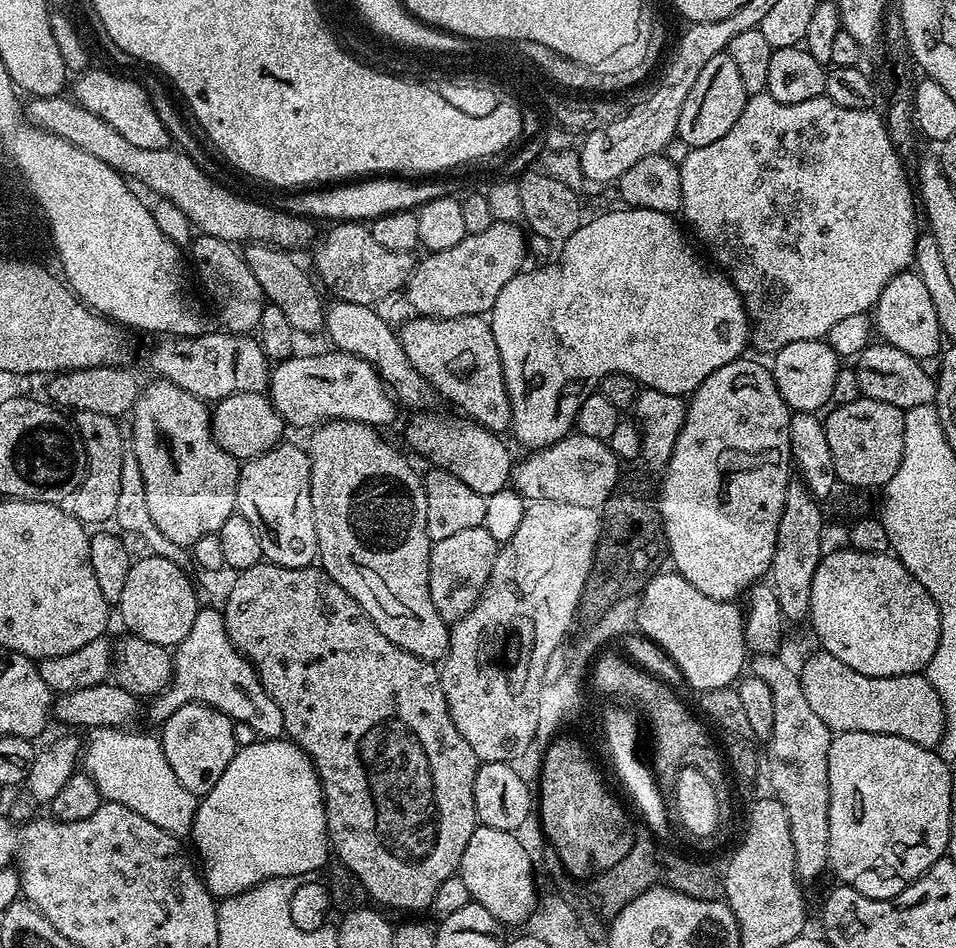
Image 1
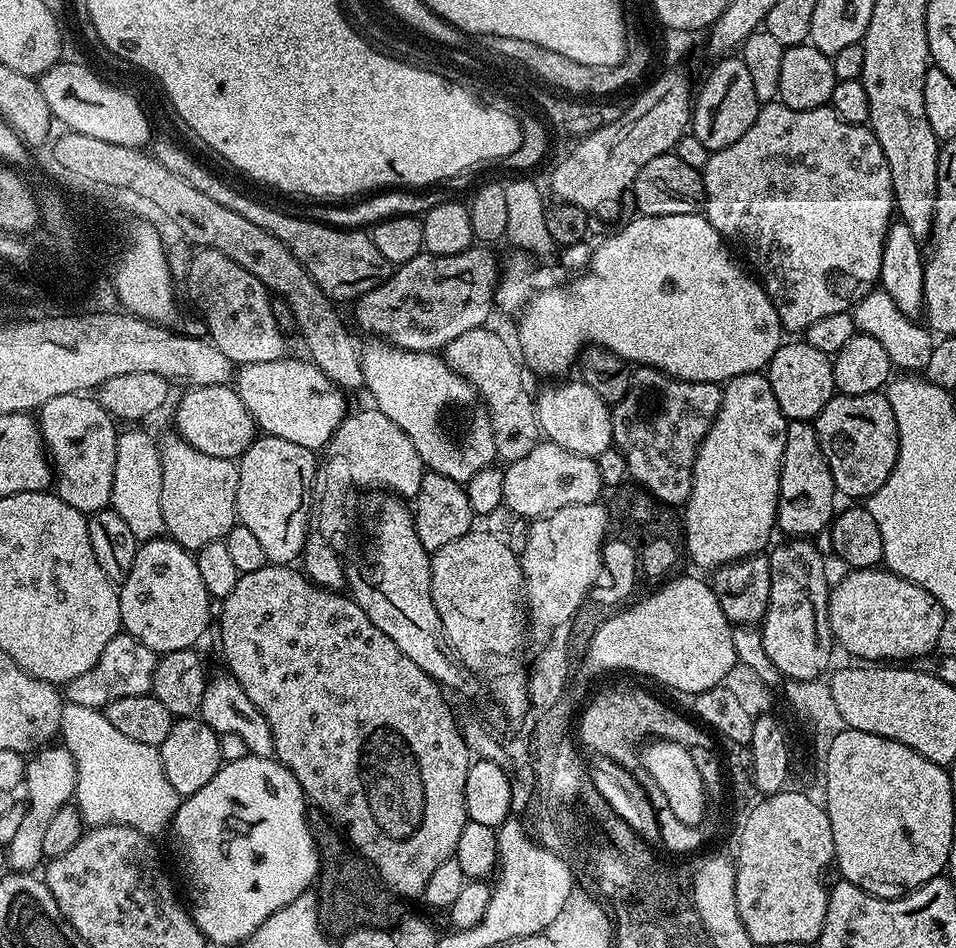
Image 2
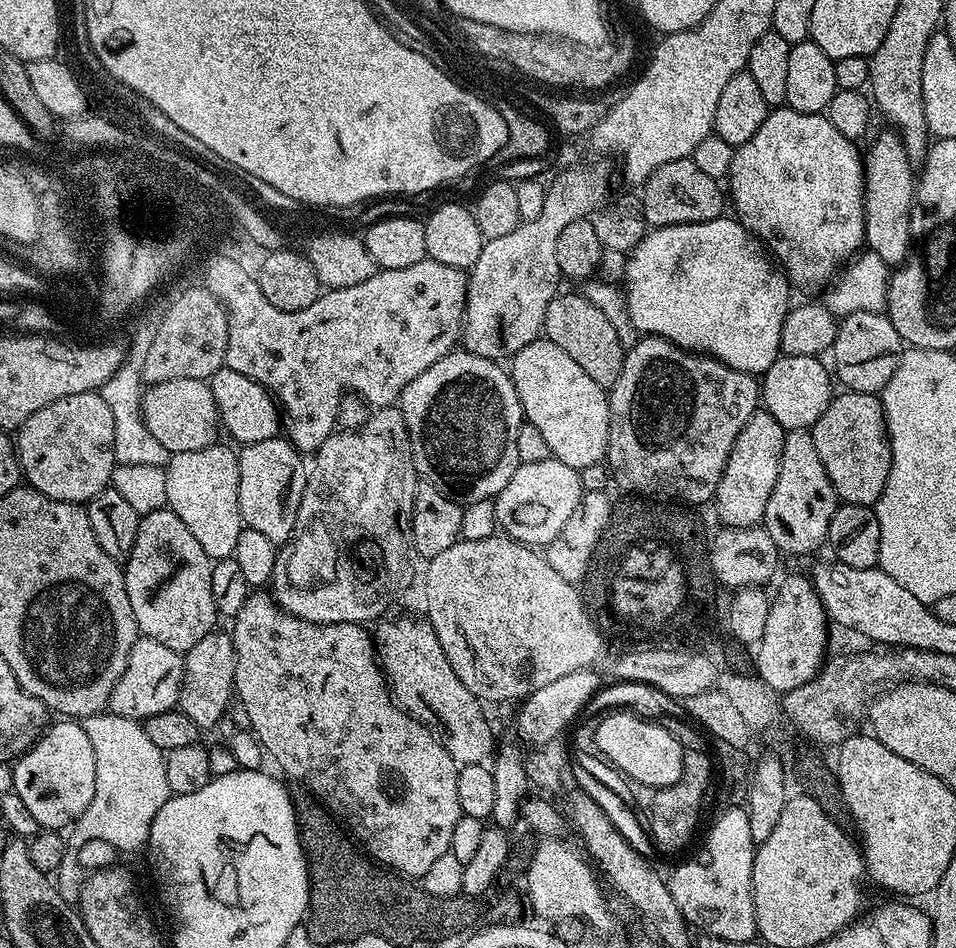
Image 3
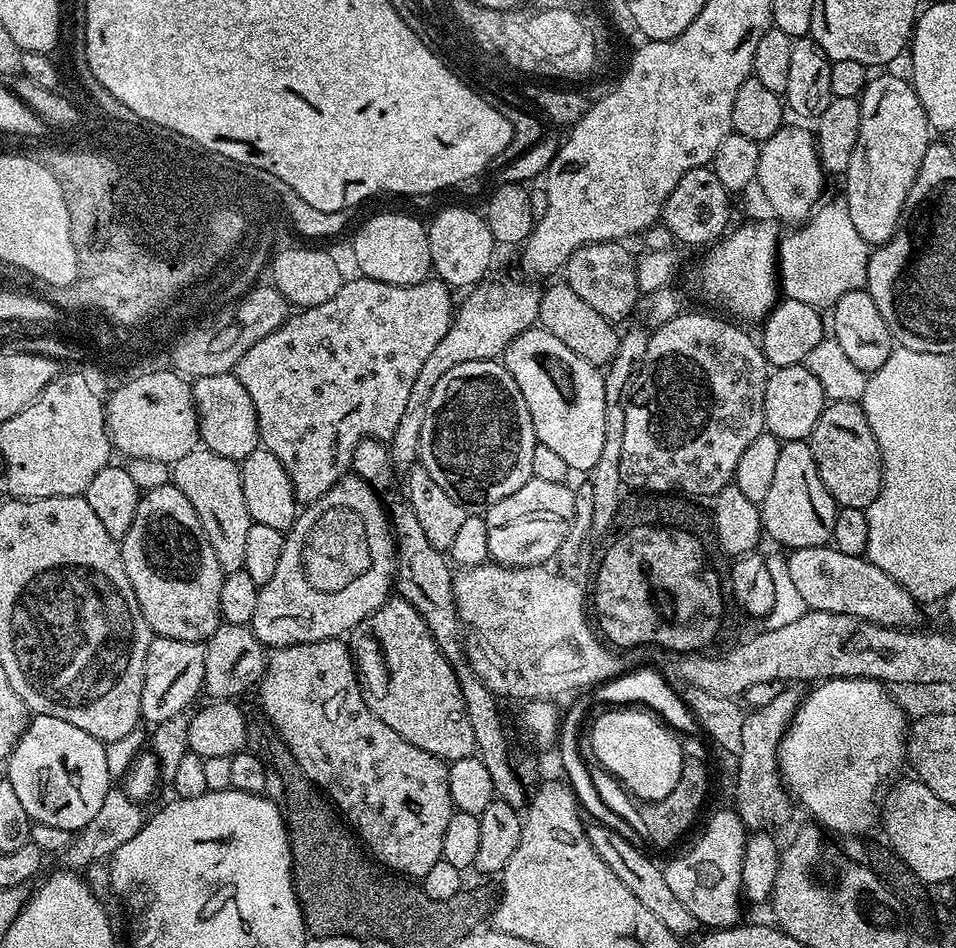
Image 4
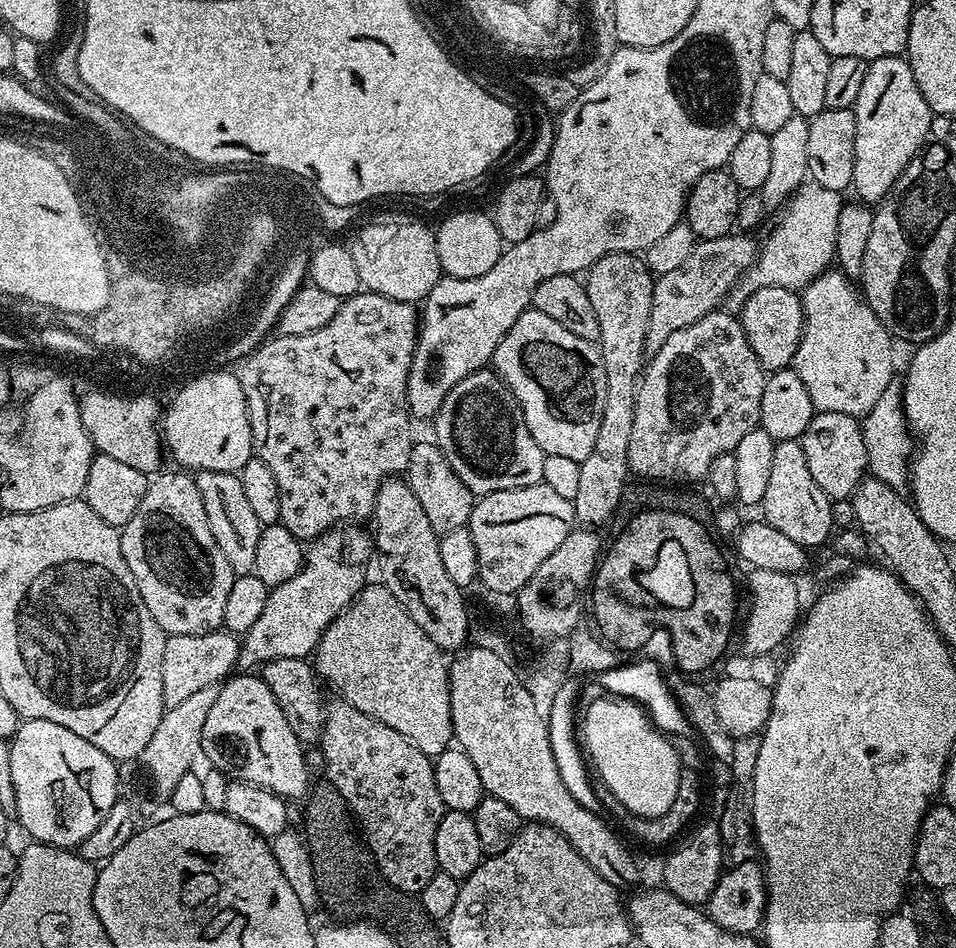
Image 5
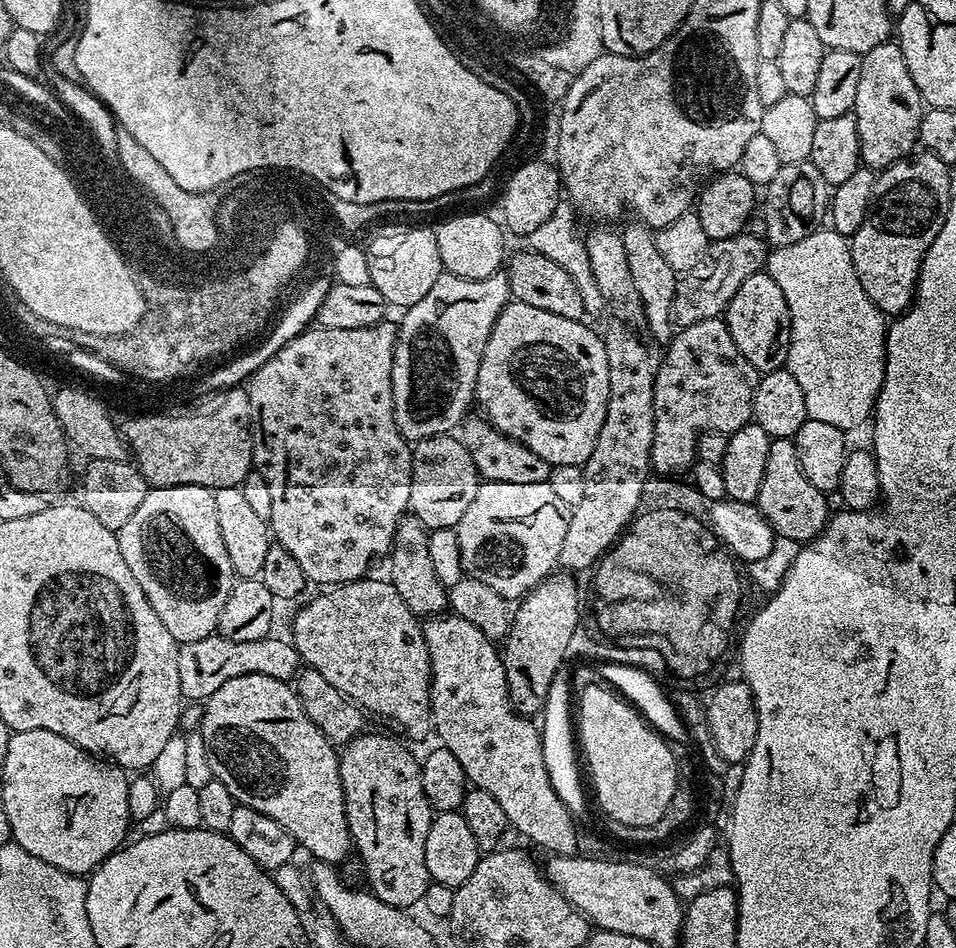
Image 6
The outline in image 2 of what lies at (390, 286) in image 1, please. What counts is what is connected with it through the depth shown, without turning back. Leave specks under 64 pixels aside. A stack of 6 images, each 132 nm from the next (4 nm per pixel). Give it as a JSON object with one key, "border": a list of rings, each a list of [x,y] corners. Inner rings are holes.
{"border":[[[190,156],[184,160],[182,175],[186,178],[188,185],[201,191],[202,194],[209,195],[214,202],[221,203],[228,210],[237,211],[242,218],[249,219],[254,226],[259,226],[267,233],[274,234],[302,262],[304,269],[311,274],[319,288],[334,302],[341,302],[340,300],[352,302],[360,299],[391,276],[392,265],[379,253],[367,231],[339,229],[306,216],[300,218],[284,214],[232,188]]]}

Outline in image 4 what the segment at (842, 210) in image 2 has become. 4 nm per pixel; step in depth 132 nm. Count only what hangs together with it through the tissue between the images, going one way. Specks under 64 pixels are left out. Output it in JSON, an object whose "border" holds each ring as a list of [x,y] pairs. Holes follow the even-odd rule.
{"border":[[[782,126],[770,138],[760,144],[758,170],[755,183],[760,184],[760,192],[766,203],[772,207],[771,215],[788,226],[803,224],[822,200],[820,191],[824,188],[826,173],[820,164],[813,133],[804,128]]]}

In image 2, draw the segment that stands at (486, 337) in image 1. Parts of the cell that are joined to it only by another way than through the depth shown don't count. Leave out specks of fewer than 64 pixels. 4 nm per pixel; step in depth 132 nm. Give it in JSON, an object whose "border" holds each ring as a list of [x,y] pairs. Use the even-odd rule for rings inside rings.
{"border":[[[485,326],[466,330],[466,334],[454,338],[454,342],[442,349],[442,355],[446,363],[459,376],[469,380],[479,392],[480,399],[492,415],[497,457],[513,464],[518,462],[518,458],[526,458],[526,454],[530,454],[530,450],[541,443],[542,433],[540,424],[536,421],[536,401],[533,393],[528,393],[528,384],[524,381],[525,369],[513,345],[508,345],[498,333],[491,332],[490,329],[491,327]]]}

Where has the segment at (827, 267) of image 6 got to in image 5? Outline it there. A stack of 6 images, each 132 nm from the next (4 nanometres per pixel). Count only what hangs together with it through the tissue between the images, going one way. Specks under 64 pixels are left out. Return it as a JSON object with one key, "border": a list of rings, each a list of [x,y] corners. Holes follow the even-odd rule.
{"border":[[[828,270],[824,272],[819,279],[815,279],[811,284],[807,284],[802,289],[802,299],[804,301],[804,333],[798,342],[798,350],[794,354],[791,362],[792,371],[798,374],[798,378],[802,378],[802,383],[806,385],[806,394],[810,394],[810,402],[816,412],[829,412],[830,414],[846,414],[847,416],[855,416],[863,418],[867,416],[870,410],[874,410],[874,402],[878,402],[878,398],[882,398],[882,390],[886,390],[889,384],[893,383],[892,376],[892,344],[894,345],[894,337],[889,332],[887,326],[874,314],[874,310],[868,305],[868,301],[864,299],[859,291],[852,289],[853,281],[844,276],[839,270]]]}

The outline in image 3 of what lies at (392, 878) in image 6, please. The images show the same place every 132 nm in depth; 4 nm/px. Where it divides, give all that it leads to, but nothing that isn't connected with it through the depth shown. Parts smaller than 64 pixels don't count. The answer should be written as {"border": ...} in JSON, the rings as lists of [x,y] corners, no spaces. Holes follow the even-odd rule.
{"border":[[[253,591],[246,598],[246,606],[238,612],[231,621],[230,635],[234,642],[236,666],[234,668],[234,682],[236,683],[235,699],[240,700],[244,707],[244,716],[248,719],[247,727],[253,736],[260,741],[261,748],[269,757],[276,759],[276,764],[289,776],[289,781],[303,784],[337,821],[362,845],[363,851],[371,859],[379,862],[383,867],[405,877],[423,878],[426,870],[437,858],[442,858],[452,847],[454,826],[458,826],[460,817],[460,803],[458,802],[458,774],[460,768],[456,760],[442,746],[442,742],[434,732],[419,724],[413,716],[408,716],[392,698],[388,690],[388,682],[384,679],[384,669],[380,667],[376,655],[374,636],[363,624],[338,622],[337,624],[315,624],[306,622],[285,608],[281,608],[267,591]]]}

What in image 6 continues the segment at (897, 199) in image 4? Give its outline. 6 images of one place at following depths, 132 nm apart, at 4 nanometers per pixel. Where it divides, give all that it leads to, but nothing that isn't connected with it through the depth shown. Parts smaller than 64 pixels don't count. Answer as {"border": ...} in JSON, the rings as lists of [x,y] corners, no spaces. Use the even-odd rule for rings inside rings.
{"border":[[[889,42],[874,46],[874,50],[863,53],[863,57],[862,78],[858,82],[858,98],[854,109],[860,138],[860,158],[867,167],[883,170],[913,155],[920,139],[920,123],[926,105],[918,94],[918,86],[914,86],[914,78],[910,78],[910,70],[906,70],[906,58],[902,58],[899,43]]]}

